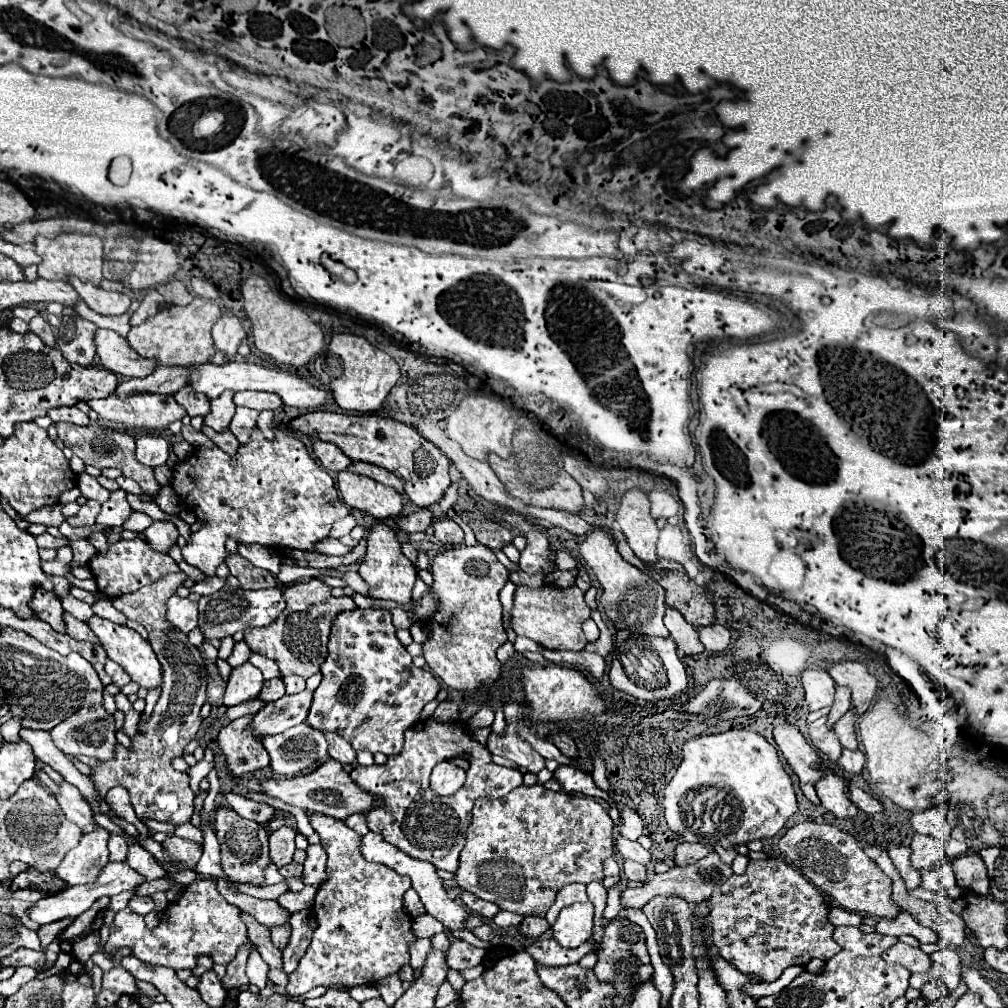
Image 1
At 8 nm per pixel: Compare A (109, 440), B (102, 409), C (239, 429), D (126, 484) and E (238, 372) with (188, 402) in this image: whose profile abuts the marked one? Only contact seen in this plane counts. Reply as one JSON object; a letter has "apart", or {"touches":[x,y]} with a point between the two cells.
{"A":"apart","B":{"touches":[179,404]},"C":"apart","D":"apart","E":{"touches":[199,392]}}

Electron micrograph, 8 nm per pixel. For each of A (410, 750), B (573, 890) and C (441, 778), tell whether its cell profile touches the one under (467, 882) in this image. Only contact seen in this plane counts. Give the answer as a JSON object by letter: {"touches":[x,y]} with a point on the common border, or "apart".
{"A":{"touches":[471,819]},"B":{"touches":[558,891]},"C":"apart"}

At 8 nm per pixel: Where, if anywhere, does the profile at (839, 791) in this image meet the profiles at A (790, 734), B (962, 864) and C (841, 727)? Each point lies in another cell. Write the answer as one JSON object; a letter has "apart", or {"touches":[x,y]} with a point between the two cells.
{"A":{"touches":[819,775]},"B":"apart","C":"apart"}

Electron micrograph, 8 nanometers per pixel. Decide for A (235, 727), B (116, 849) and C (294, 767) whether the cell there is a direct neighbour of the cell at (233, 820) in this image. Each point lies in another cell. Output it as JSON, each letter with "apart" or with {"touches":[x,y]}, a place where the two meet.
{"A":"apart","B":"apart","C":"apart"}

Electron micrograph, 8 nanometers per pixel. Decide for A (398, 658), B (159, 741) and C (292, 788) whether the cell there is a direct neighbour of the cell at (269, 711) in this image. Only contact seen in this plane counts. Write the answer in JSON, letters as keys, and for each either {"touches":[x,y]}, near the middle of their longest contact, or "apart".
{"A":{"touches":[310,706]},"B":"apart","C":"apart"}

